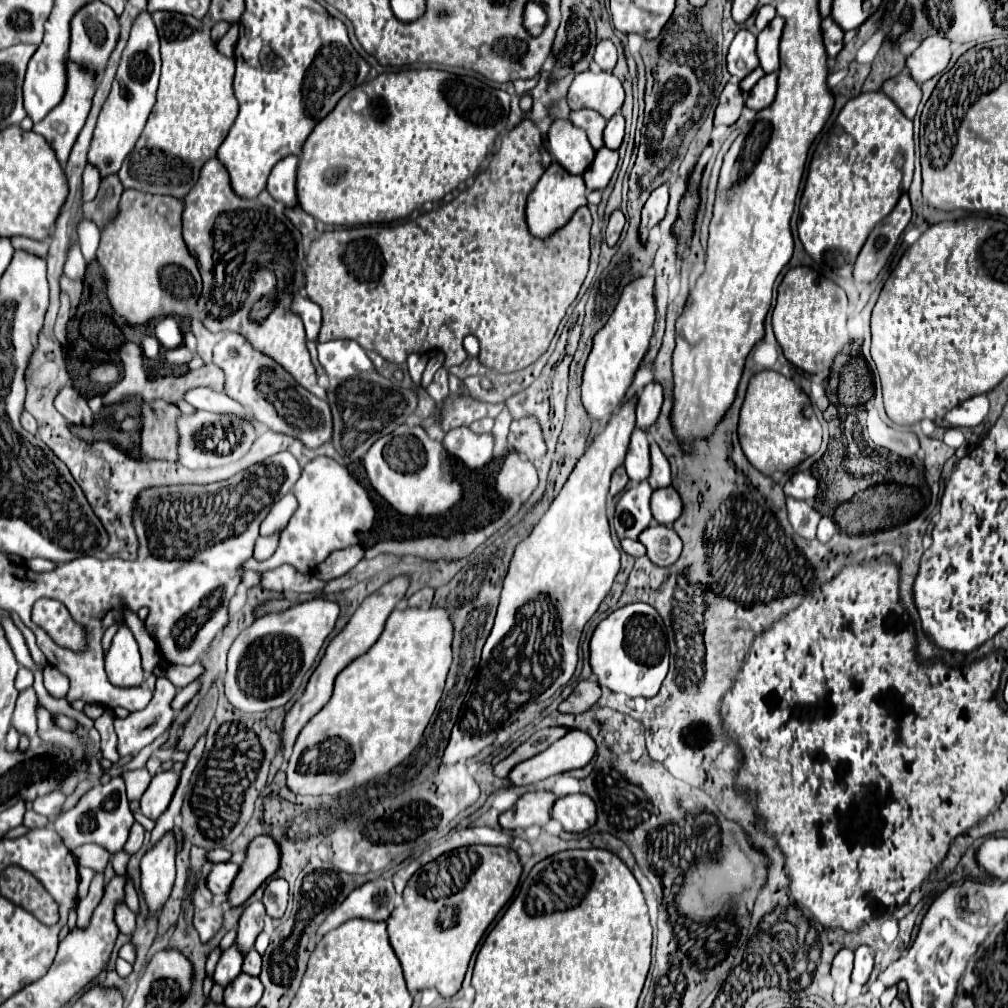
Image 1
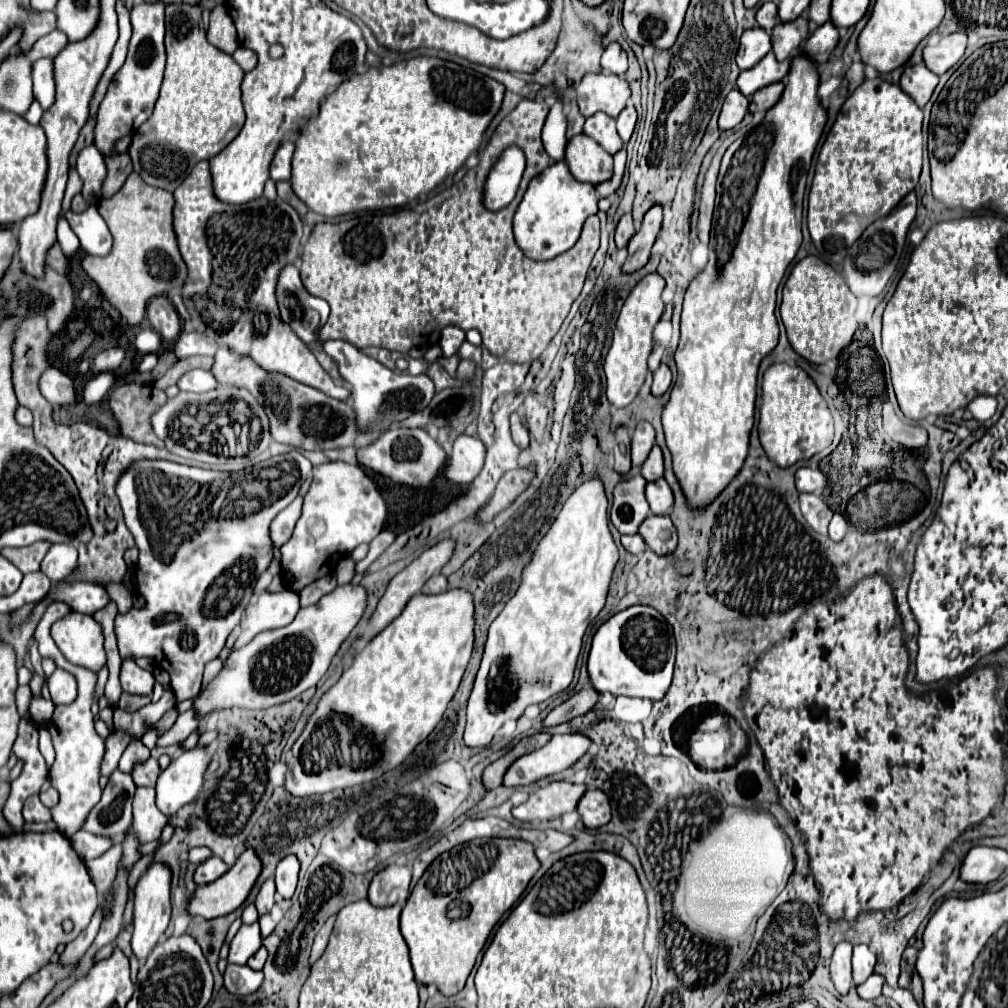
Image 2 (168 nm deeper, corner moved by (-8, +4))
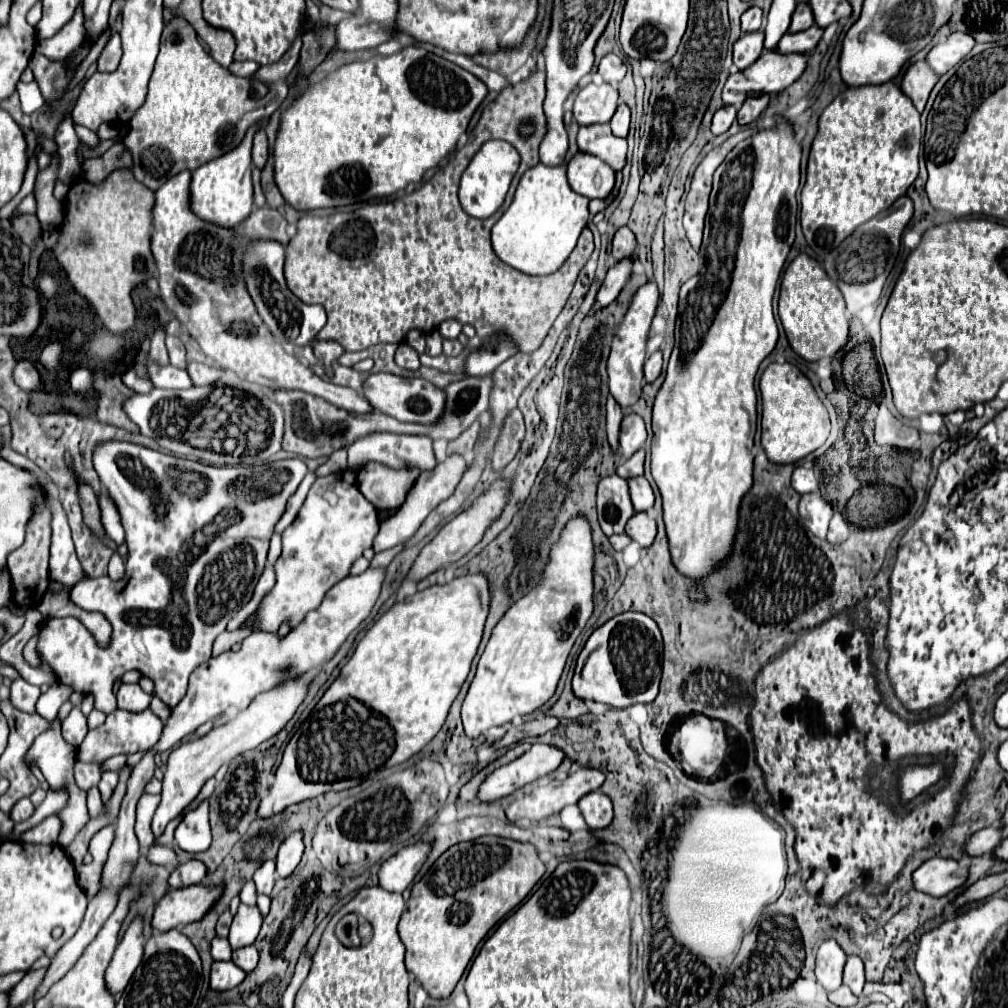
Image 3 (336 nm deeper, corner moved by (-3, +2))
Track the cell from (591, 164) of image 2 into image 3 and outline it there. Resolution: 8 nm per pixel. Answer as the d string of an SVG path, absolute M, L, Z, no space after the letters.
M583 152L575 154L567 164L567 178L569 186L589 200L607 198L615 184L615 172L603 160Z

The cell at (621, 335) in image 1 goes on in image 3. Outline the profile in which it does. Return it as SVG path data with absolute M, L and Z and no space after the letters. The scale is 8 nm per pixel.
M647 282L637 290L637 296L633 298L633 304L629 306L629 312L625 314L621 326L617 328L617 334L613 338L611 356L607 362L609 372L609 392L619 402L621 408L633 406L641 396L641 382L643 382L643 362L645 362L645 346L647 346L647 332L651 326L651 320L655 316L659 302L659 290L655 282Z

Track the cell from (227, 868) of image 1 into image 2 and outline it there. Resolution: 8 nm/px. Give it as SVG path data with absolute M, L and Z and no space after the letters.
M210 856L202 866L196 868L194 880L196 880L196 884L204 886L204 884L208 884L208 882L218 880L218 878L224 876L228 870L230 870L230 866L228 866L222 858L218 858L218 856Z

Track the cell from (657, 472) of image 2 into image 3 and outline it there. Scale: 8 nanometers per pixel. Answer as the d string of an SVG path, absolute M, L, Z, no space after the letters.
M641 448L631 458L627 458L623 464L617 466L617 476L621 476L621 478L643 476L643 462L645 462L645 452Z

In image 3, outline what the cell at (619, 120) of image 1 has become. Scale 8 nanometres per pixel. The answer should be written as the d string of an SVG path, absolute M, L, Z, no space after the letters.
M619 104L617 112L611 118L611 128L613 128L615 136L621 136L621 138L627 136L627 132L629 132L629 114L631 114L629 106L627 104Z

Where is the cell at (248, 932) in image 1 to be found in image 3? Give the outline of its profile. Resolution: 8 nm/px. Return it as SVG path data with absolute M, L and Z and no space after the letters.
M265 860L253 876L257 884L257 894L271 894L273 884L275 884L275 860Z

